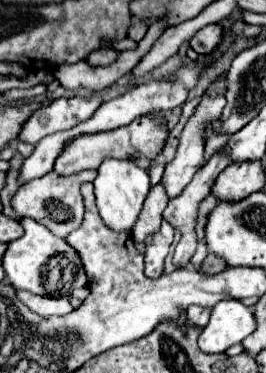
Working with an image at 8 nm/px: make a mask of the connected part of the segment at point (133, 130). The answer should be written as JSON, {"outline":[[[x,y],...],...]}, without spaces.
{"outline":[[[142,116],[136,118],[134,122],[130,122],[128,126],[120,126],[116,130],[110,132],[96,132],[96,134],[80,134],[76,138],[72,138],[64,150],[60,152],[60,156],[54,162],[54,172],[60,176],[68,176],[68,174],[76,174],[88,168],[98,168],[102,160],[106,158],[146,158],[146,160],[154,160],[158,156],[158,152],[164,148],[168,138],[168,130],[164,126],[164,118],[152,118],[152,116]]]}

